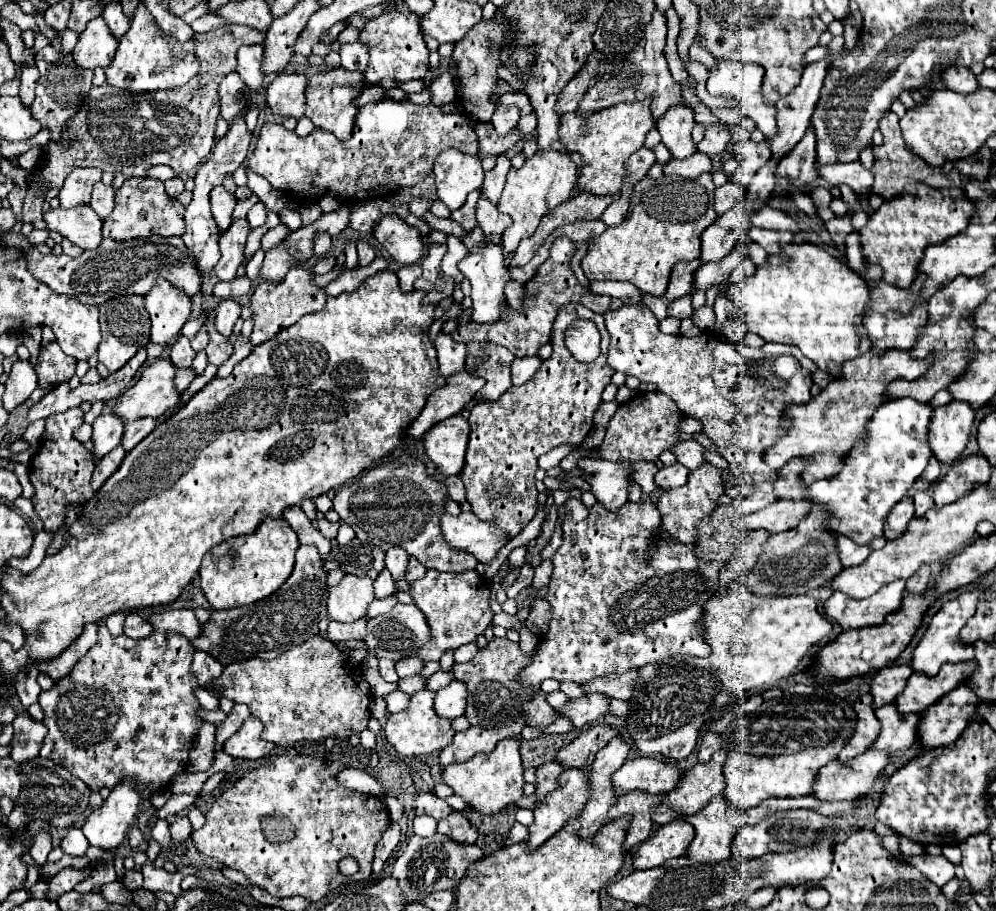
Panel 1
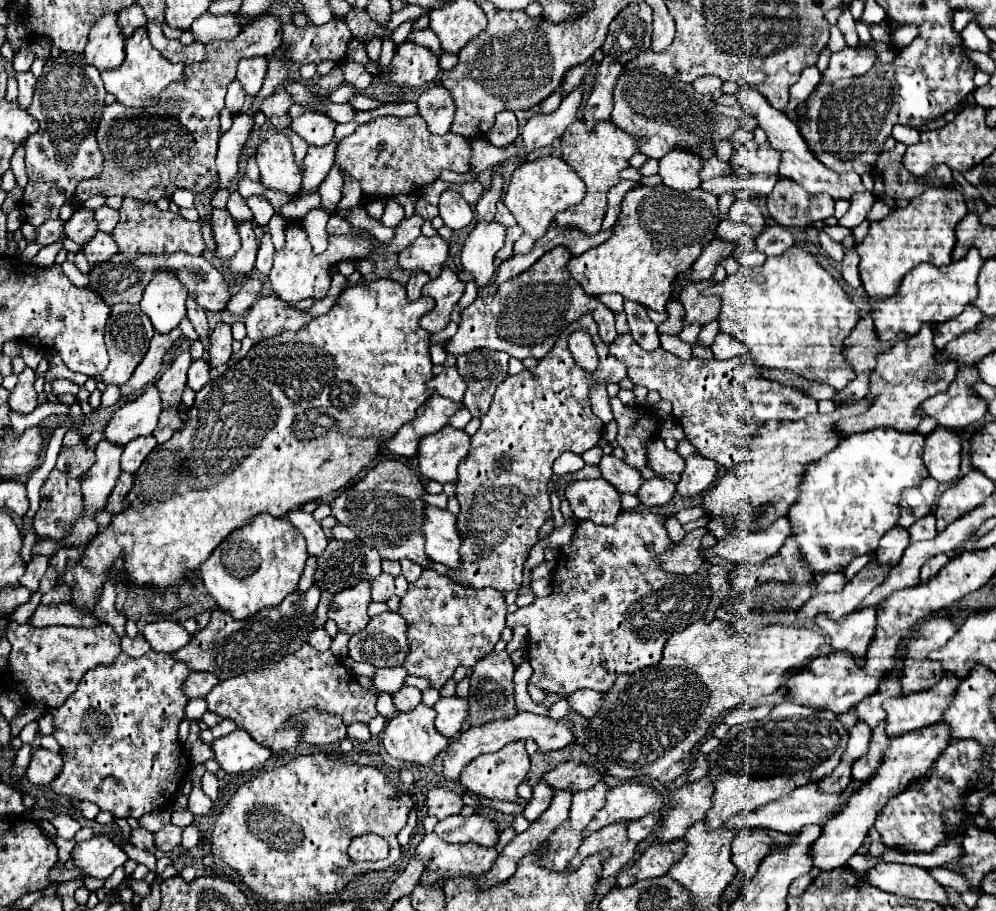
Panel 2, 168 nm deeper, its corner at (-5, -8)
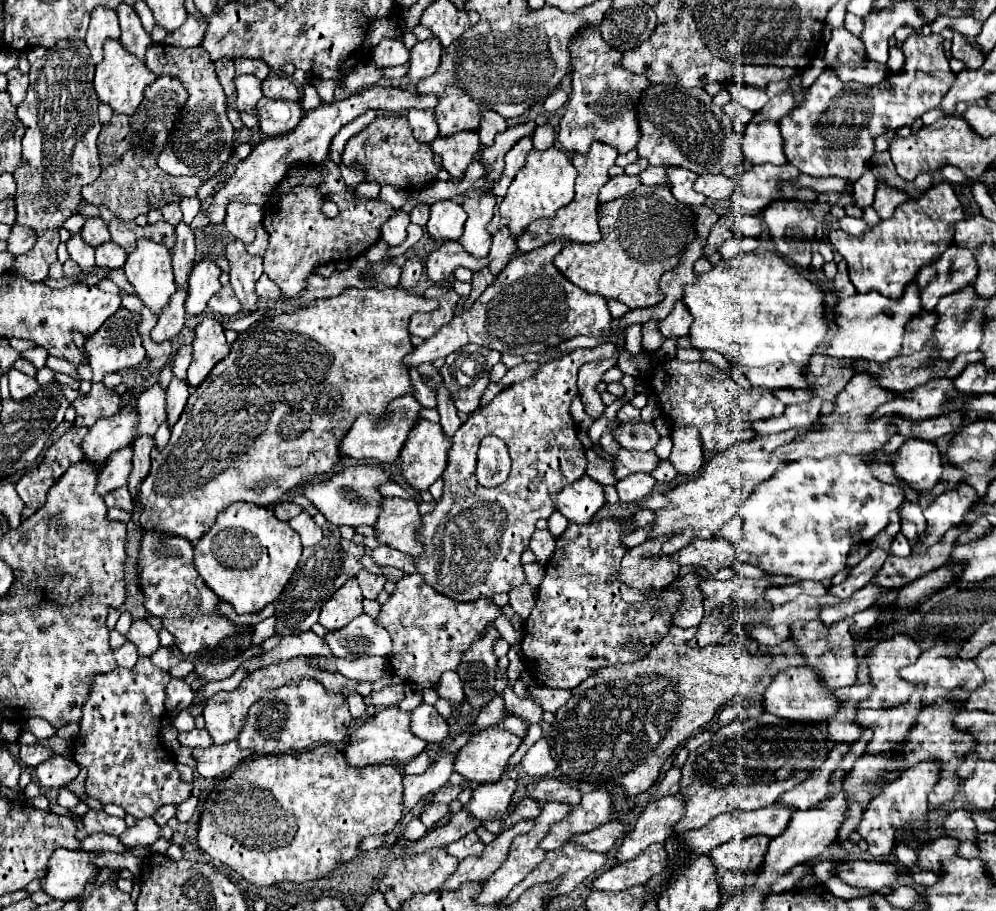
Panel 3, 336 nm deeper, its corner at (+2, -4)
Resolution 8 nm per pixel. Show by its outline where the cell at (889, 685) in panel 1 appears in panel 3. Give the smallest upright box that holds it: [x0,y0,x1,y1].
[828,712,862,744]

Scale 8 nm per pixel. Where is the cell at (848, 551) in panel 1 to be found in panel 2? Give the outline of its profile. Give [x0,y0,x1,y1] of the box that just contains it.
[817,568,847,592]

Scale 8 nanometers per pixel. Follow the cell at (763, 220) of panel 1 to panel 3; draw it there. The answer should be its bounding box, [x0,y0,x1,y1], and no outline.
[692,206,718,238]

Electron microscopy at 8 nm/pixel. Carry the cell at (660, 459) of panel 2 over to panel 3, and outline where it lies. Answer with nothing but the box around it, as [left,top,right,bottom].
[614,450,658,480]

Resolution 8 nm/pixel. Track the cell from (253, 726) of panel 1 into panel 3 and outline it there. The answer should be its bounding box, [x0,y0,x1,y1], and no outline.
[192,740,252,778]

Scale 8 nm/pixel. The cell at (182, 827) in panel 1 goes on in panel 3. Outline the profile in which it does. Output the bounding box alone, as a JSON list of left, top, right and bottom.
[118,818,160,848]

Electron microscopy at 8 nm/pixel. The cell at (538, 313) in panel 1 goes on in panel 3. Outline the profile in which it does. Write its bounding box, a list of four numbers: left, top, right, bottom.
[404,242,612,368]

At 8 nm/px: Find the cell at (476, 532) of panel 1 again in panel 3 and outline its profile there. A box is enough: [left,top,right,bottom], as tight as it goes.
[374,498,420,556]

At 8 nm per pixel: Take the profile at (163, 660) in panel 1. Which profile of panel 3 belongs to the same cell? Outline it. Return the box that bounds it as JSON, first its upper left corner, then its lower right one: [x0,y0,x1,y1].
[72,658,192,818]

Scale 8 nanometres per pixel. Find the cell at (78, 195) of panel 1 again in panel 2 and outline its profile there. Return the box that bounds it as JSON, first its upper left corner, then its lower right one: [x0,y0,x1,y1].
[65,206,97,244]

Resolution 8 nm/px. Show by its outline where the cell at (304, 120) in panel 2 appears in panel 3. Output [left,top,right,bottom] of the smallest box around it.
[258,100,302,136]

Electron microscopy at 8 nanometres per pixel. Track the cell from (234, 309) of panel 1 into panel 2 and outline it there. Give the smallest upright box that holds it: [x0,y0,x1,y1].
[209,322,233,368]

